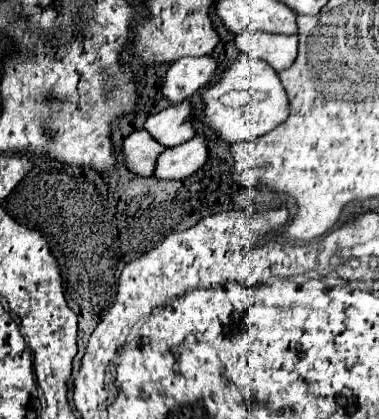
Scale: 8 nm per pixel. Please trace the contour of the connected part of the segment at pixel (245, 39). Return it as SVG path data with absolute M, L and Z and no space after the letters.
M245 30L235 38L235 44L241 52L265 60L277 72L289 68L297 58L297 36L287 34L267 34L267 32L251 32Z

